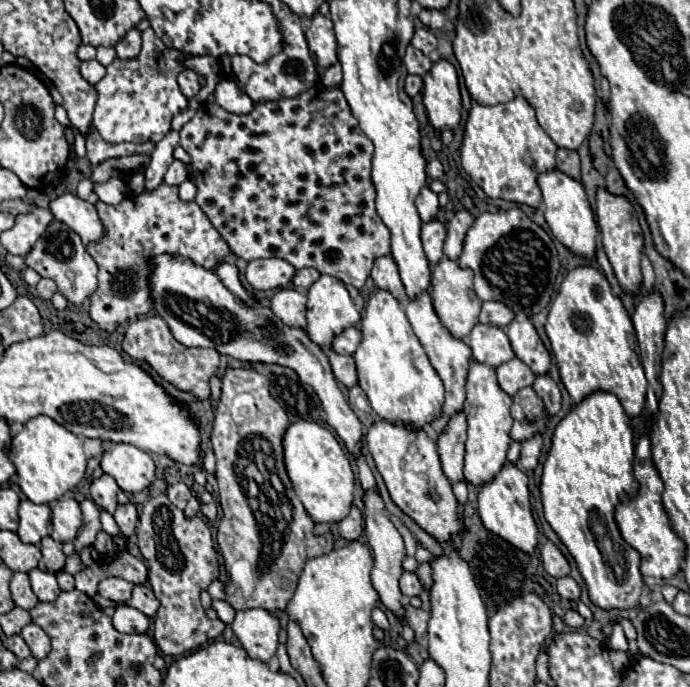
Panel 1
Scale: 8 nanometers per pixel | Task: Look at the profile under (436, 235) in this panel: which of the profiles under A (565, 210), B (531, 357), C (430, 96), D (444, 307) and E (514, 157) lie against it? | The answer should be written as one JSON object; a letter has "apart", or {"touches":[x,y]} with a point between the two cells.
{"A":"apart","B":"apart","C":"apart","D":{"touches":[437,261]},"E":"apart"}

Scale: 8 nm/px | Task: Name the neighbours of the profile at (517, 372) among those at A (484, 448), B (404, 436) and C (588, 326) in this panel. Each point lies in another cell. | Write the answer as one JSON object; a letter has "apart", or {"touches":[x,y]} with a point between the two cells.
{"A":{"touches":[499,385]},"B":"apart","C":"apart"}

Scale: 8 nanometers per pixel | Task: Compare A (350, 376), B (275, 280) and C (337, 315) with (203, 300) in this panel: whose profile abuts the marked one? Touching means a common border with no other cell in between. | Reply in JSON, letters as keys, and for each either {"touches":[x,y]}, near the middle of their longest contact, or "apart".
{"A":{"touches":[331,367]},"B":"apart","C":{"touches":[313,341]}}

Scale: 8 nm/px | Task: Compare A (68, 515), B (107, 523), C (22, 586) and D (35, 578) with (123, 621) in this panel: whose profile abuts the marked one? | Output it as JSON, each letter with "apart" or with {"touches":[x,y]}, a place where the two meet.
{"A":"apart","B":"apart","C":"apart","D":"apart"}

